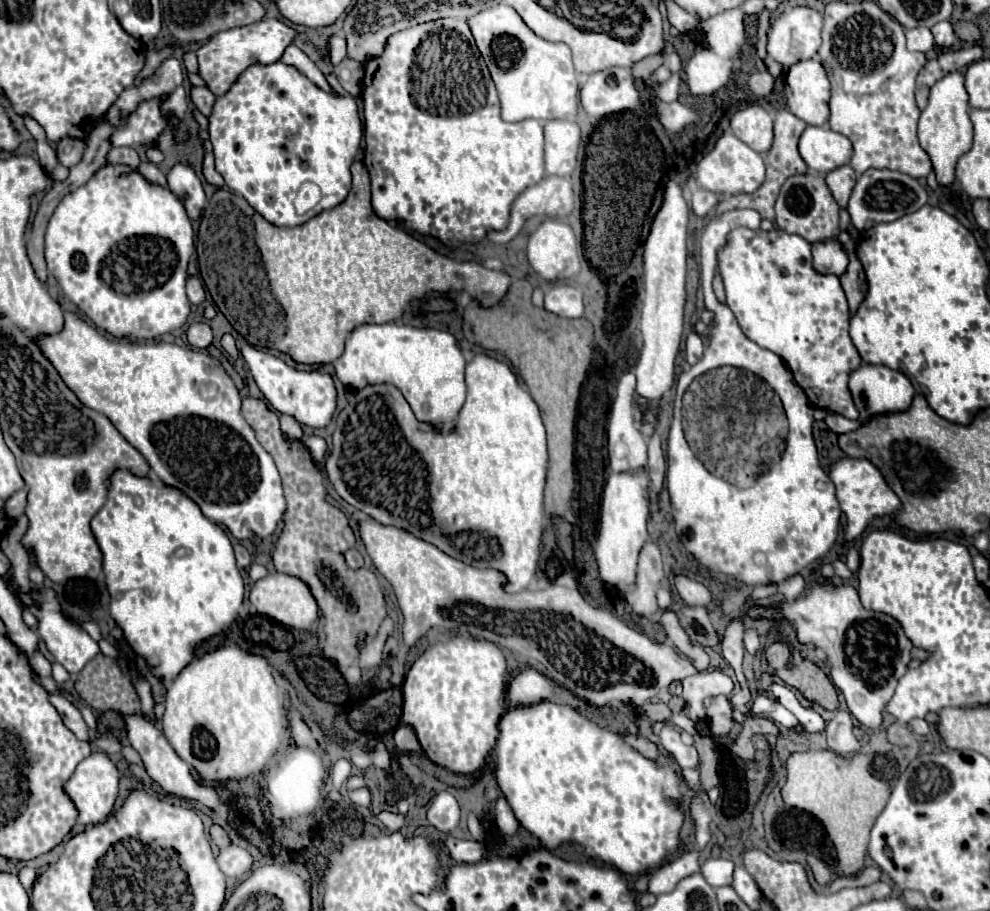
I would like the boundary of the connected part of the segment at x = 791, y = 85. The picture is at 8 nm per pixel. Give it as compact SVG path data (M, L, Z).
M804 60L786 72L788 108L806 124L824 126L828 122L830 82L820 62Z

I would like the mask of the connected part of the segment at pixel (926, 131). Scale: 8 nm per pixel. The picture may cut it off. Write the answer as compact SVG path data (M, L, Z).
M952 70L944 74L930 90L928 106L920 114L918 122L920 146L928 152L936 178L942 186L950 186L954 180L954 168L958 158L972 146L972 122L968 118L968 92L964 88L964 74Z

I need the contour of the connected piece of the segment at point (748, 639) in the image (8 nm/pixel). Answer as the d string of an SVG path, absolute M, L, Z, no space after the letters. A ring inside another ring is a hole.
M750 630L748 634L744 634L744 648L746 648L746 652L752 658L758 656L758 652L760 652L760 638L758 638L758 634L754 630Z

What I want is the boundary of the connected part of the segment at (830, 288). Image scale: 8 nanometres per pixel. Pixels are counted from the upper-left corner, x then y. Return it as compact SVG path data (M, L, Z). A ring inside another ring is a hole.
M736 228L730 232L728 244L720 250L718 262L718 270L726 290L726 304L734 312L746 338L756 342L760 348L778 354L788 364L796 384L806 392L808 400L814 406L850 420L858 420L856 406L848 396L848 372L852 372L856 364L862 364L862 360L848 334L848 302L838 276L816 272L812 264L812 242L780 230L762 232Z

